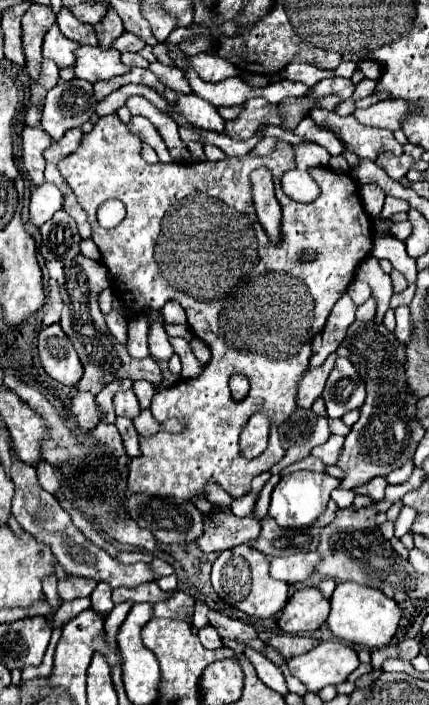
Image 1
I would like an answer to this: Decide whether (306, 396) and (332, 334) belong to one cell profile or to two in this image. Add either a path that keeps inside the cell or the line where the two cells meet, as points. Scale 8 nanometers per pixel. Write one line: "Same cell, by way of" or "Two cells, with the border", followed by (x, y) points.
Two cells, with the border (309, 369), (320, 367), (326, 361), (326, 358), (330, 356), (330, 354), (335, 353)

